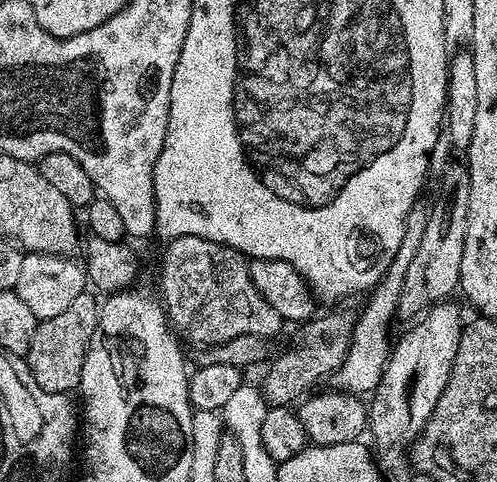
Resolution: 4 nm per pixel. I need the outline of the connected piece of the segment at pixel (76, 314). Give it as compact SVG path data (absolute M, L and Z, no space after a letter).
M91 292L77 296L77 300L73 300L65 312L42 319L37 332L33 332L33 344L29 344L29 352L25 356L26 369L33 380L45 388L45 392L70 395L78 391L81 368L85 364L85 356L91 351L91 341L99 326L100 303L95 302L94 296Z

